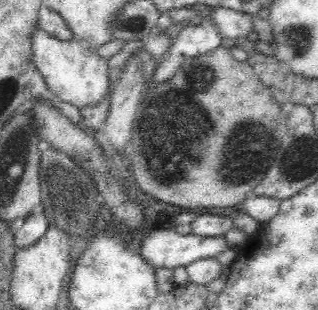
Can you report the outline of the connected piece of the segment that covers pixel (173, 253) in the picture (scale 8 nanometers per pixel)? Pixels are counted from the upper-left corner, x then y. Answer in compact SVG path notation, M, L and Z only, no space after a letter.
M155 229L155 231L147 233L141 239L141 245L134 249L154 268L170 267L174 270L175 267L186 267L198 259L215 258L219 253L223 253L229 248L231 245L226 241L225 235L203 237L202 235L195 235L193 232L183 235L173 231L173 229Z

